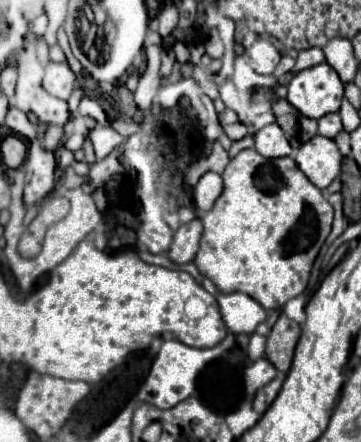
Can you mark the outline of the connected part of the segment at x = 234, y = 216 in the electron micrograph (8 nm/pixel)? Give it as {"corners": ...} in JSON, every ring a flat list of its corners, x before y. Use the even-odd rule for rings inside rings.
{"corners":[[253,148,239,152,223,170,225,190,213,208,203,216,205,232,201,238,195,264,219,292,243,292,257,300,265,310,285,306,291,298,299,296,309,280,313,262,331,232,333,210,321,190,297,168,291,156,263,158]]}

